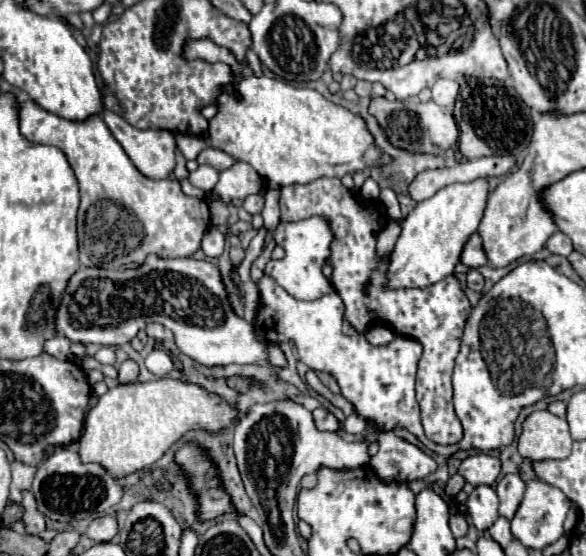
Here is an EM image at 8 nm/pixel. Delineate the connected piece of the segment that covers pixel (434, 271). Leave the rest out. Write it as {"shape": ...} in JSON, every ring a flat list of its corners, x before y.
{"shape":[[478,178,468,184,444,186,434,196,422,200,400,224,402,232,386,268,386,288,426,288,450,276,460,260,464,242,478,230,486,196,488,180]]}

